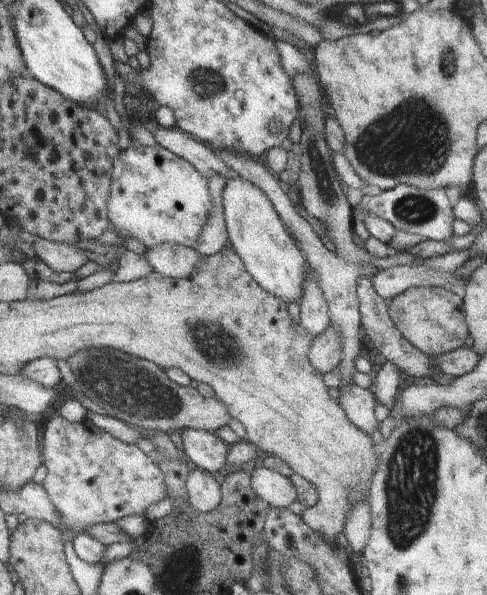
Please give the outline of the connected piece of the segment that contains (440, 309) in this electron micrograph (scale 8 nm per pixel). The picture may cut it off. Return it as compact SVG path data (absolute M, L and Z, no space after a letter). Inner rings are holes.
M410 287L388 302L396 330L429 358L462 347L469 335L463 315L463 301L449 290L440 287Z

